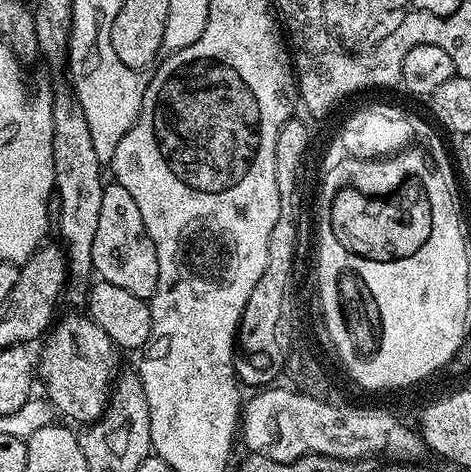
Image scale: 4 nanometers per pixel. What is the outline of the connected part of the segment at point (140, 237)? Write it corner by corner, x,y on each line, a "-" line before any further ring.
114,180
109,181
102,192
102,208
98,211
98,228
94,232
92,268
99,281
126,288
126,292
134,292
139,298
151,299
156,291
158,256
154,240
150,240
146,224
142,224
142,212
138,212
134,196

